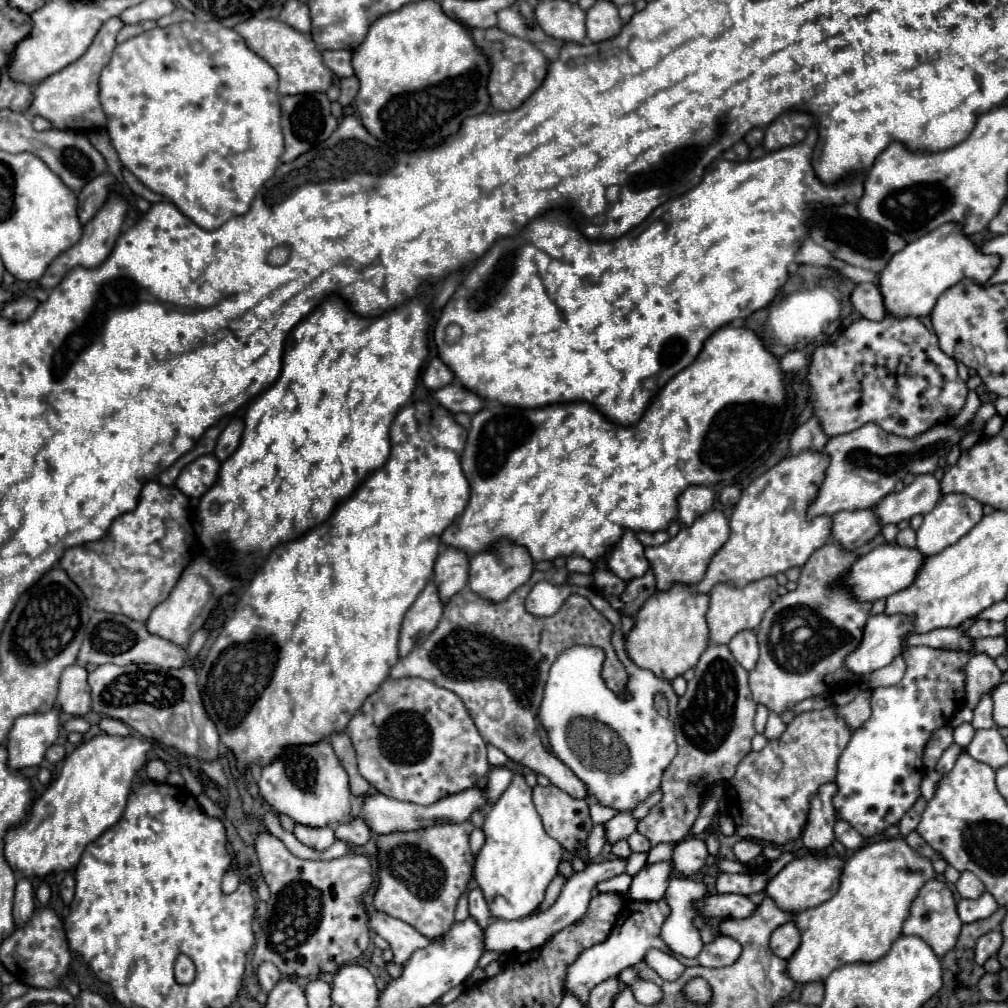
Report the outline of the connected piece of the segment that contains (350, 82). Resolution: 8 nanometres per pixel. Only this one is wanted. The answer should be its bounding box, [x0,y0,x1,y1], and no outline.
[338,76,360,106]

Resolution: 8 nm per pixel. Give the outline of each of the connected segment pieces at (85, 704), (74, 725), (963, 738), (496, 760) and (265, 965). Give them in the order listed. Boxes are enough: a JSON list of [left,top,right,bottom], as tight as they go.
[[58,666,92,716],[64,718,90,734],[954,724,974,748],[486,744,508,766],[258,962,282,992]]

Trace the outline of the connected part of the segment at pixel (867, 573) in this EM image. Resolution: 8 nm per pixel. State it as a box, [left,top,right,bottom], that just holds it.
[846,544,926,602]

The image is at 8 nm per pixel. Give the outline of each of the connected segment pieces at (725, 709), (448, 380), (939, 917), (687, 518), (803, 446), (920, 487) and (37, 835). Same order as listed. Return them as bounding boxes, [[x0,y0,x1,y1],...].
[[638,644,756,846],[422,358,454,390],[902,880,962,956],[678,486,714,526],[790,416,830,454],[876,474,942,524],[6,734,150,878]]

